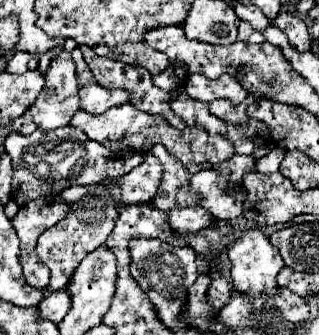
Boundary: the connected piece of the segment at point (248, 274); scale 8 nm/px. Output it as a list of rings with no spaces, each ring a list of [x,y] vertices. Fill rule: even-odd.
[[[251,228],[251,230],[245,230],[239,238],[235,238],[231,244],[229,244],[229,258],[231,258],[231,280],[233,280],[233,290],[239,290],[239,292],[247,292],[247,294],[253,294],[253,296],[259,296],[259,294],[267,294],[267,296],[275,296],[279,292],[277,288],[277,272],[285,266],[283,264],[283,258],[279,254],[279,250],[275,246],[271,246],[269,238],[257,230],[257,228]]]

